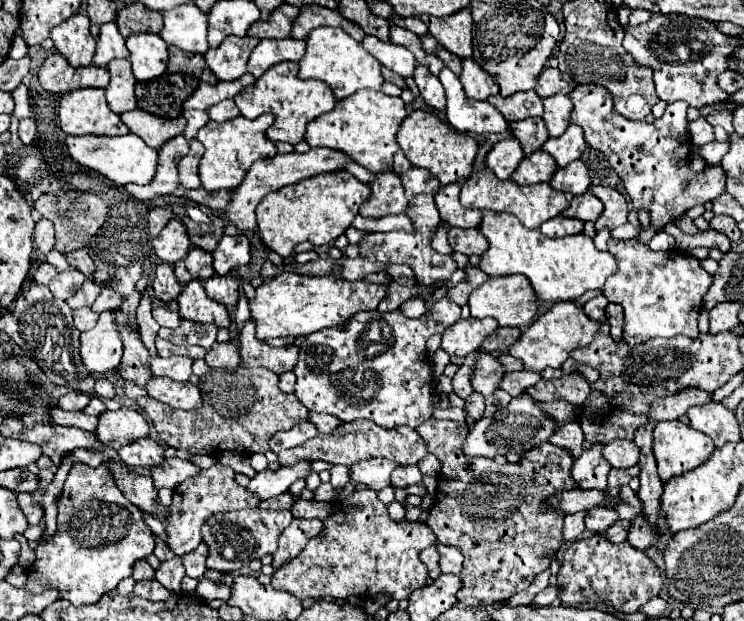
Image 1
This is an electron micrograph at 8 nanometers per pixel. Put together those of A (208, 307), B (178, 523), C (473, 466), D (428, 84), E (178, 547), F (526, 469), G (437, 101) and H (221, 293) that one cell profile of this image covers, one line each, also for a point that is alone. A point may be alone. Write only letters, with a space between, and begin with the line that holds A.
A
B E
C F
D G
H

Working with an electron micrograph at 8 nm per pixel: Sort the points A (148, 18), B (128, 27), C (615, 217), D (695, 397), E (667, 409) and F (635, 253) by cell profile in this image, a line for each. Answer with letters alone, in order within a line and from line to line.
A B
C
D E
F

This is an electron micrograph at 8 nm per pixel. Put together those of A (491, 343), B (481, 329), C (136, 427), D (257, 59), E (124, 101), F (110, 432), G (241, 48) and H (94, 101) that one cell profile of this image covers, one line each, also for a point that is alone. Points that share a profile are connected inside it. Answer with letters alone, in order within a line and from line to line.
A
B
C F
D
E
G
H

